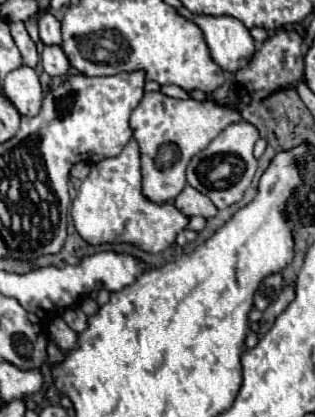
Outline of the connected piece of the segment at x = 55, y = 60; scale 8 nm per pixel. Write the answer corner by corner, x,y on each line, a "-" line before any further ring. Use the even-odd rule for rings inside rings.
45,46
41,52
41,64
49,76
63,76
69,70
69,60
61,46

